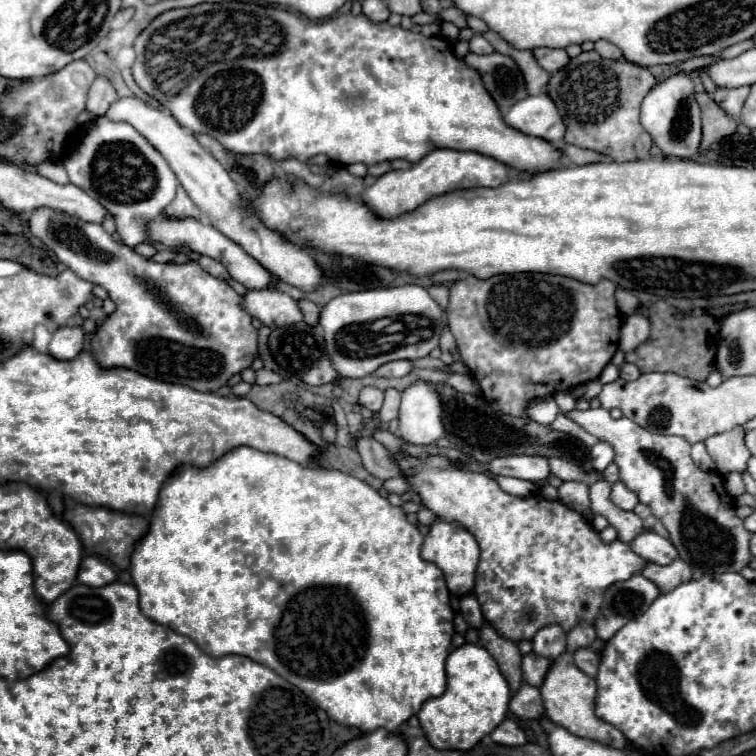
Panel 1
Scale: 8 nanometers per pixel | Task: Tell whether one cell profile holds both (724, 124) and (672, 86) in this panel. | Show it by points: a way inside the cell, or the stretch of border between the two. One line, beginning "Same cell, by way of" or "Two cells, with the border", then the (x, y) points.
Two cells, with the border (698, 90), (696, 92), (696, 100), (700, 107), (703, 143)

